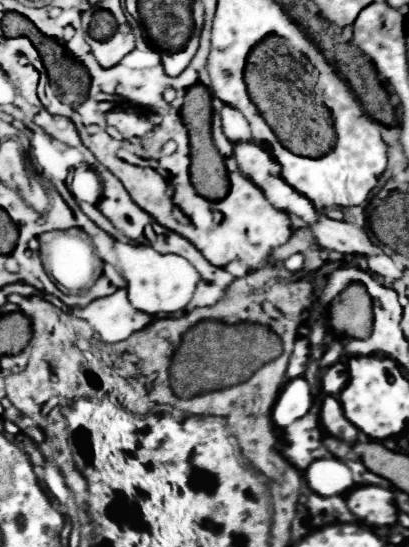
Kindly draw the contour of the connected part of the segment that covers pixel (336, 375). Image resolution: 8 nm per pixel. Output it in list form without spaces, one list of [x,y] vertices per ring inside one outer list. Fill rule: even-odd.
[[[337,362],[331,368],[327,368],[327,372],[323,376],[323,390],[329,396],[339,396],[339,392],[345,388],[347,380],[349,380],[349,372],[347,372],[345,364]]]

